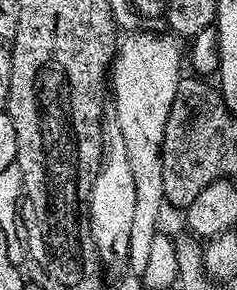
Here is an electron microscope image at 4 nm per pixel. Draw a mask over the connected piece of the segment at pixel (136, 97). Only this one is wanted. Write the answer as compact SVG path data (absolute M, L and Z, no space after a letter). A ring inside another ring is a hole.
M145 28L132 31L126 33L118 43L117 53L114 56L113 63L111 65L110 71L110 79L111 79L111 98L115 100L115 113L113 113L114 119L117 121L117 125L119 126L120 133L123 135L124 146L127 148L128 154L128 162L131 165L131 174L135 181L135 209L134 209L134 221L131 224L131 242L129 243L129 259L127 261L128 267L134 273L141 274L144 270L144 267L147 266L147 258L150 257L151 251L151 242L152 238L158 234L160 229L159 220L161 218L161 212L163 210L163 206L165 207L166 199L165 199L165 191L163 190L163 174L162 174L162 158L161 158L161 150L162 150L162 142L163 142L163 134L166 132L166 124L167 117L171 112L171 105L175 100L175 92L178 89L178 86L183 78L183 73L181 73L181 60L183 64L183 48L180 48L180 41L176 35L172 33L163 31L159 33L155 33L151 30L145 30Z

